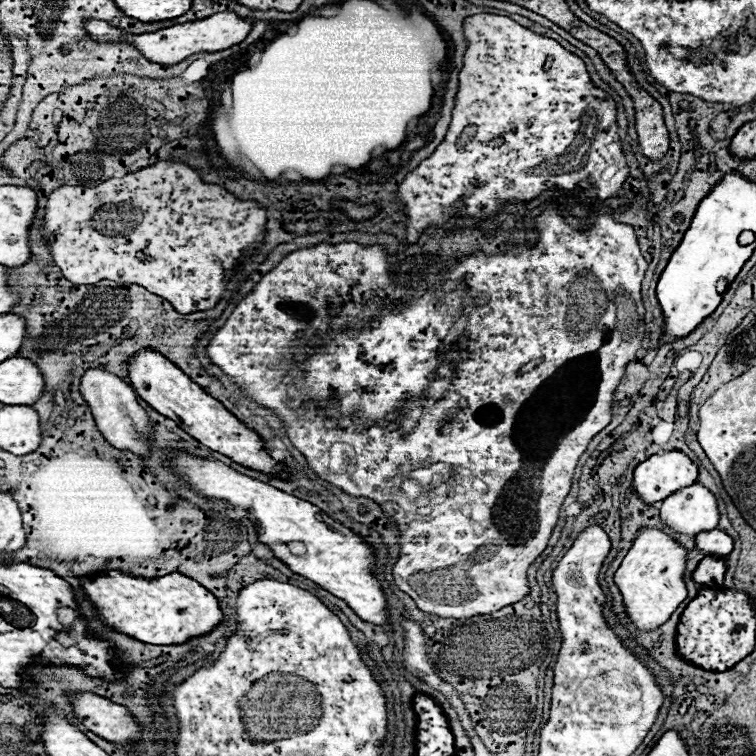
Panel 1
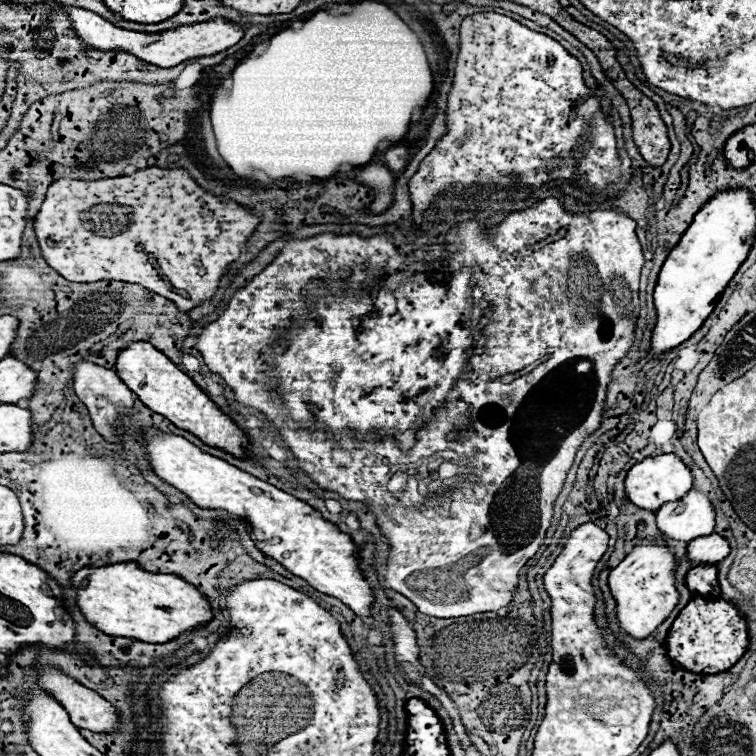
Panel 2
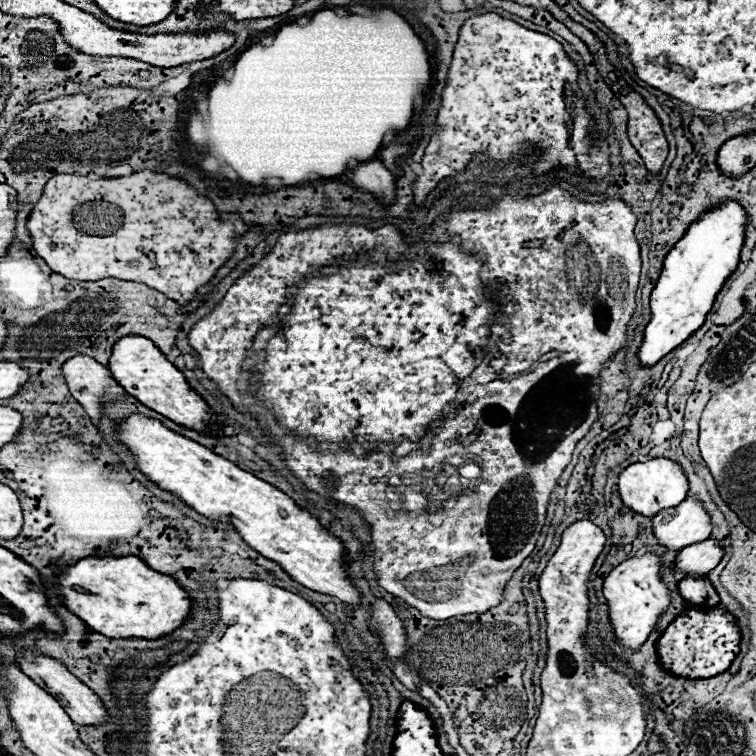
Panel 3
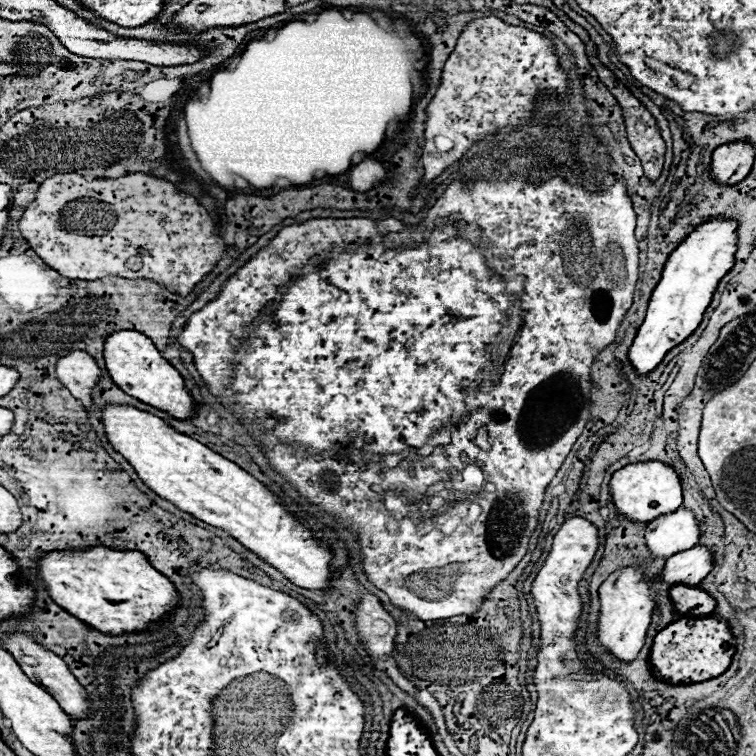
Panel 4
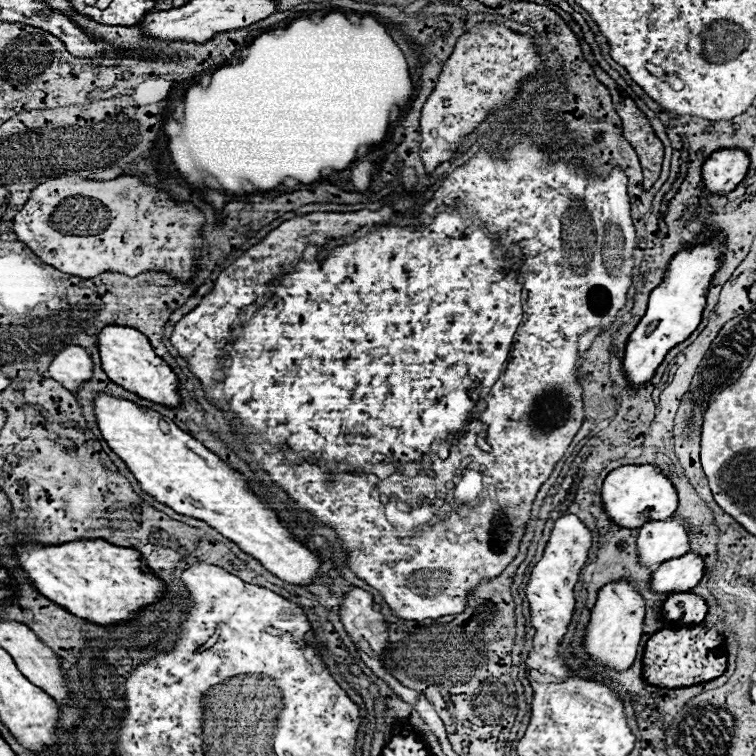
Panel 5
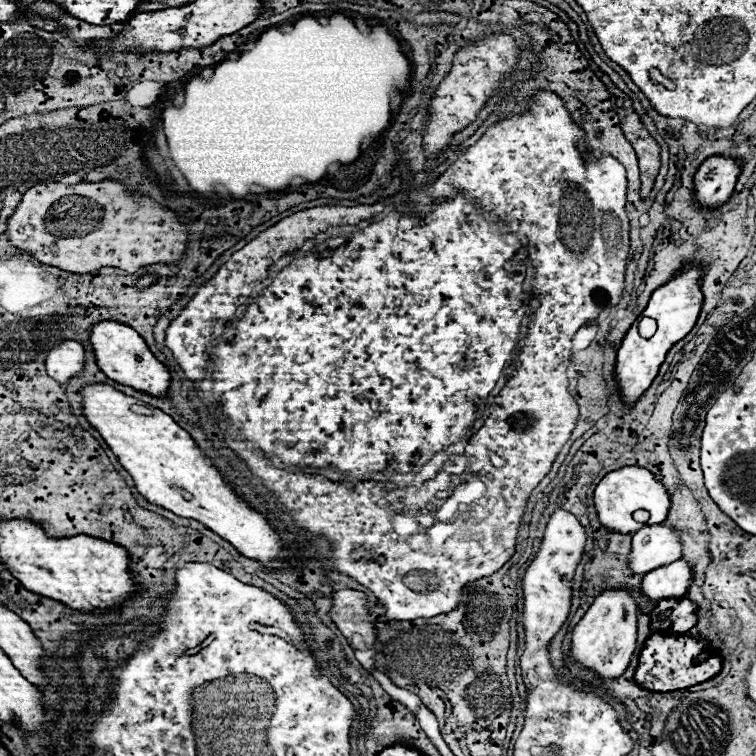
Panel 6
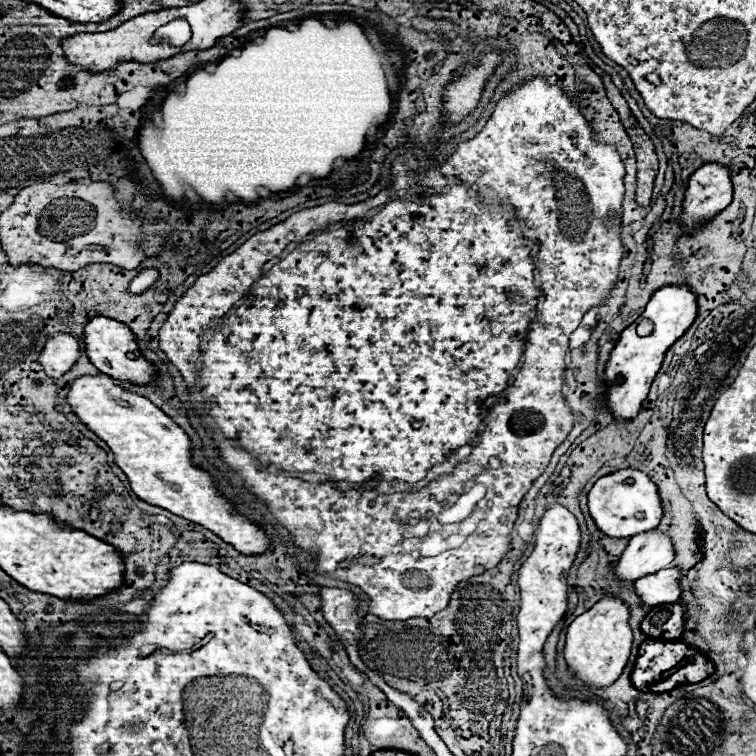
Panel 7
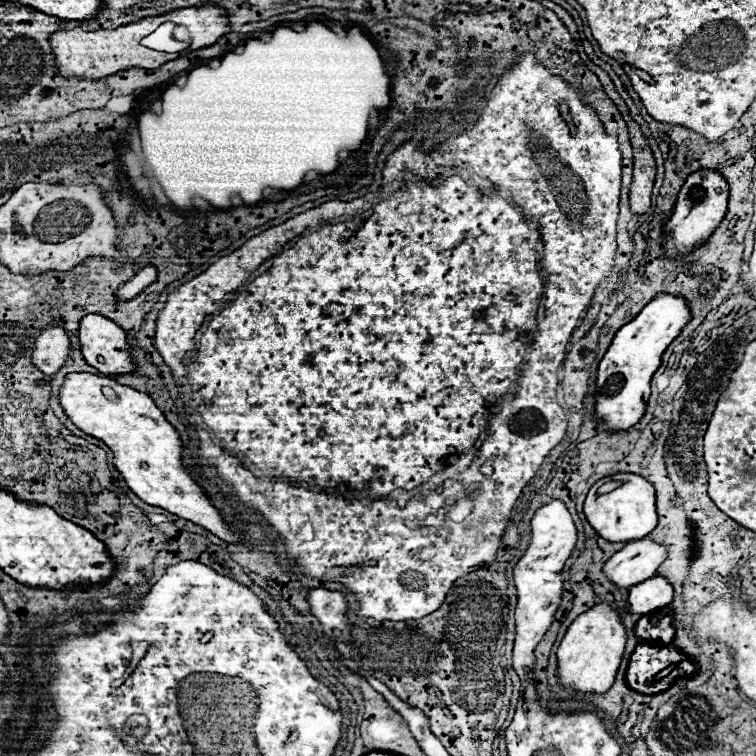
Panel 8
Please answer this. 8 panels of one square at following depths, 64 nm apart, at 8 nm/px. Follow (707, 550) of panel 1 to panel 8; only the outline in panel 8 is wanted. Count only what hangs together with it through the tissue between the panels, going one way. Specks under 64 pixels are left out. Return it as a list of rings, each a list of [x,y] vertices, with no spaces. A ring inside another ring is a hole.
[[[654,576],[638,586],[630,588],[628,594],[628,612],[630,614],[650,614],[658,608],[664,608],[672,602],[672,586],[662,576]]]

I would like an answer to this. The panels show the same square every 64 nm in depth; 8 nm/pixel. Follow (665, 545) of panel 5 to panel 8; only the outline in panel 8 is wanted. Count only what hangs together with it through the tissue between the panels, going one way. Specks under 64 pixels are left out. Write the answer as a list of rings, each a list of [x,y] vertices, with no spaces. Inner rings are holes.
[[[642,538],[628,542],[618,550],[608,562],[604,562],[602,572],[616,588],[632,588],[654,576],[654,570],[666,558],[666,548]]]

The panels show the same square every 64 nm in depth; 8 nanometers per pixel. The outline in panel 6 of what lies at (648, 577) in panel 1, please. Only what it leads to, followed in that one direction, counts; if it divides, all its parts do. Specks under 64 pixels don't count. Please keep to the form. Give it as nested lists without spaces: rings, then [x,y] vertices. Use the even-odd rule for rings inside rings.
[[[608,590],[600,594],[572,630],[570,656],[600,680],[622,676],[636,648],[636,610],[636,602],[626,590]]]

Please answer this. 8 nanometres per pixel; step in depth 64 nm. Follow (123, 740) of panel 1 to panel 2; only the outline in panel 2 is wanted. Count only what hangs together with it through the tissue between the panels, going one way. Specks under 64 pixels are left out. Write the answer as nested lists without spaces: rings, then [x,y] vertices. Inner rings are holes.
[[[44,668],[44,670],[38,672],[38,684],[66,708],[66,712],[70,714],[70,720],[74,722],[74,726],[86,728],[86,730],[92,730],[92,732],[112,732],[112,730],[118,728],[120,722],[118,722],[116,708],[108,700],[104,700],[100,694],[96,694],[94,690],[82,686],[80,682],[76,682],[68,674],[64,674],[56,668]]]

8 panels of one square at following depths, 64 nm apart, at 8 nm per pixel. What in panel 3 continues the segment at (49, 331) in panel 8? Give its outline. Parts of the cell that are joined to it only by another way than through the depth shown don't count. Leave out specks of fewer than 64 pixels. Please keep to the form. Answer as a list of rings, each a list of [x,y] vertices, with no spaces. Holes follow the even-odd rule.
[[[76,354],[74,358],[66,360],[62,364],[62,374],[72,396],[84,406],[84,410],[90,414],[96,426],[100,424],[100,414],[102,414],[100,406],[104,402],[104,396],[108,398],[126,396],[122,386],[114,382],[110,370],[98,364],[90,356]]]

